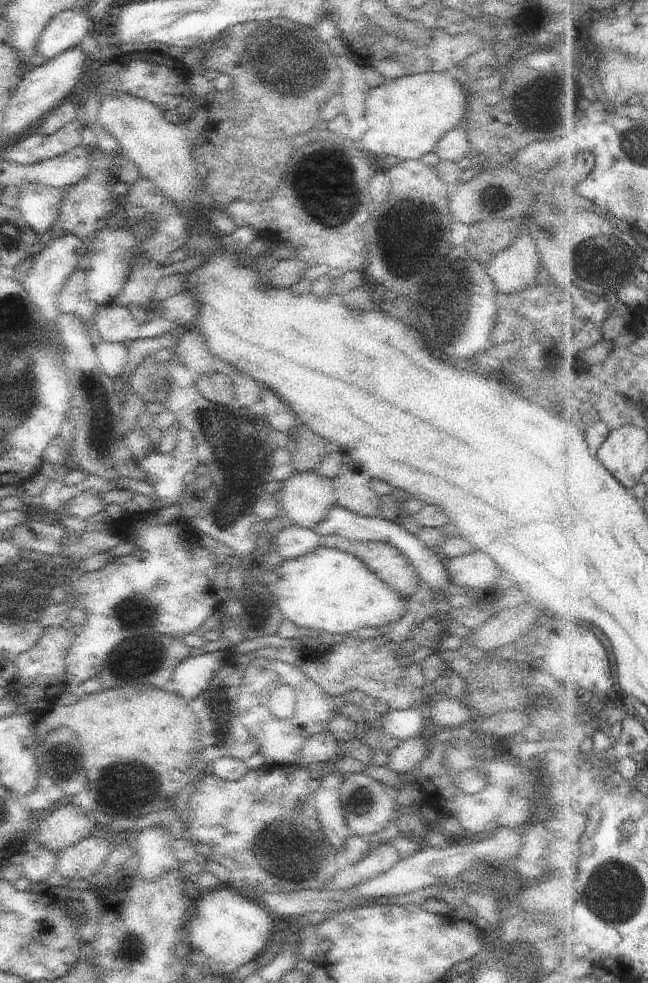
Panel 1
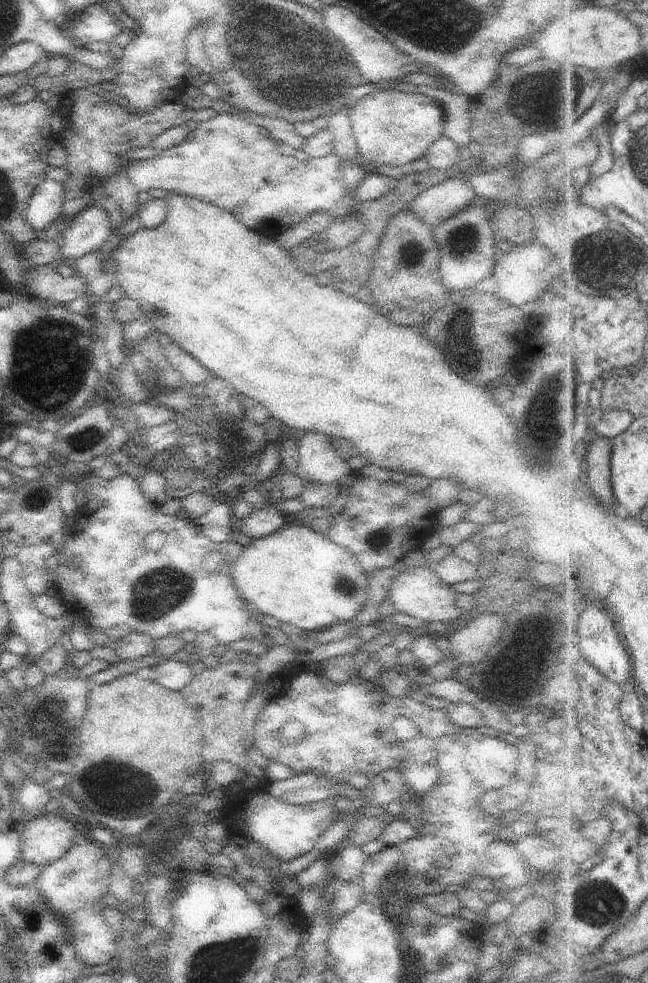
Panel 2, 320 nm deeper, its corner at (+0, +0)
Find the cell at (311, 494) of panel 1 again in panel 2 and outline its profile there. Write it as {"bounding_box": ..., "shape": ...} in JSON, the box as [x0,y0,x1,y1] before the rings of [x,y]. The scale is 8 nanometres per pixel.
{"bounding_box":[297,431,351,484],"shape":[[[309,431],[297,441],[298,468],[304,482],[327,484],[340,481],[351,472],[346,460],[330,443],[330,438],[325,433]]]}

